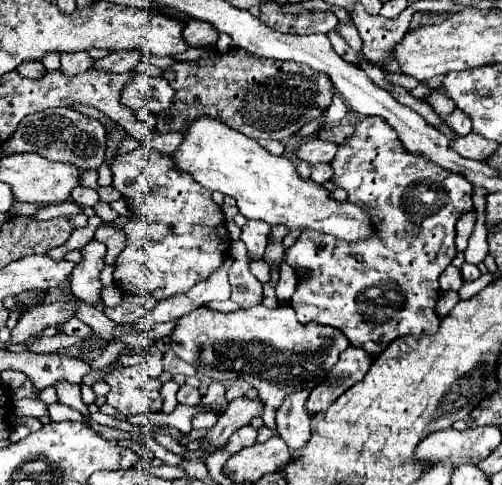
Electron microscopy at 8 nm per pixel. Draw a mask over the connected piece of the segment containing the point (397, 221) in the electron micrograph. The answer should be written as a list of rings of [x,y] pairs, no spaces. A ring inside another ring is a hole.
[[[380,116],[364,118],[354,136],[350,136],[336,152],[334,176],[340,188],[348,190],[348,200],[358,202],[370,212],[372,220],[378,224],[378,238],[366,244],[342,244],[334,236],[322,236],[320,232],[302,232],[296,244],[286,252],[286,262],[292,268],[306,268],[310,276],[300,280],[290,306],[302,324],[318,322],[336,326],[350,338],[350,344],[366,348],[372,356],[378,356],[394,338],[398,336],[420,336],[434,334],[440,326],[440,316],[436,314],[436,302],[440,298],[438,276],[456,256],[454,244],[454,224],[456,220],[472,210],[472,186],[464,176],[446,172],[438,164],[430,164],[420,156],[406,150],[394,128]]]

